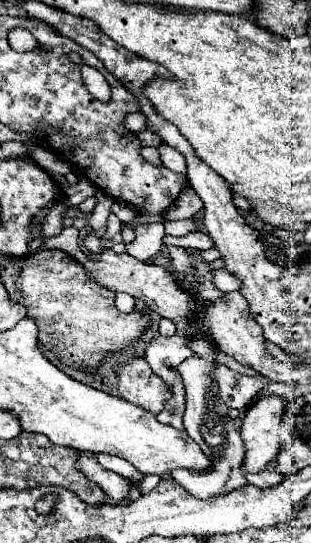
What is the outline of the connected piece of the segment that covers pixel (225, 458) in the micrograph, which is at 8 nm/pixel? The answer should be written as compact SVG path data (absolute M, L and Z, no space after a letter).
M204 334L200 336L190 336L190 346L194 348L196 356L184 360L178 366L178 372L182 374L184 386L186 386L186 412L184 412L184 430L188 432L188 436L192 440L198 442L198 446L202 448L202 452L208 456L210 460L210 468L202 470L202 472L194 472L194 470L174 470L172 478L184 486L186 490L190 490L190 494L194 498L218 498L222 494L228 494L236 488L246 486L246 478L240 470L242 458L244 458L244 444L240 438L240 432L234 428L234 420L228 418L226 410L228 406L220 400L218 396L218 386L212 382L210 372L216 364L214 360L214 344L208 342L208 338Z

